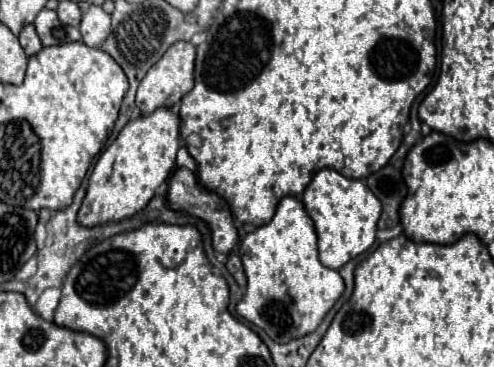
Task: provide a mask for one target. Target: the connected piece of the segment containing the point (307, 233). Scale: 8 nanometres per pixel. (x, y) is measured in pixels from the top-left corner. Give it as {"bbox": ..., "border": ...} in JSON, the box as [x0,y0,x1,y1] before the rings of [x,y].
{"bbox":[237,196,345,344],"border":[[[291,196],[279,200],[271,222],[241,240],[239,256],[247,276],[247,292],[237,304],[237,314],[279,344],[315,332],[345,290],[339,272],[319,262],[313,222],[303,204]]]}

